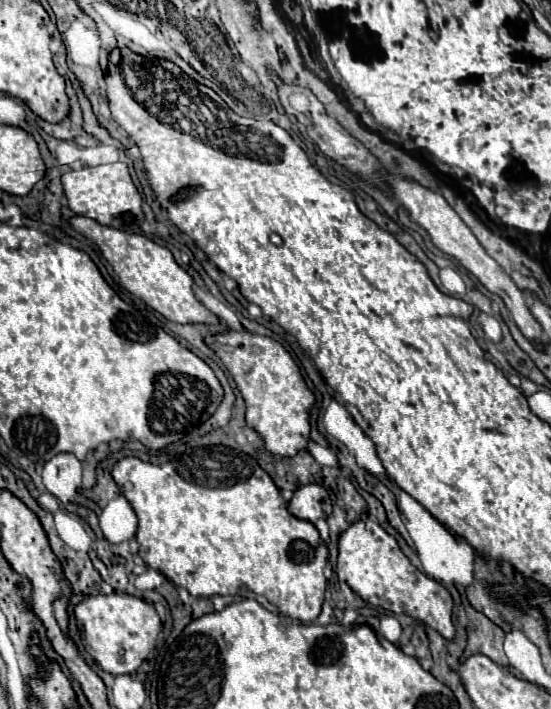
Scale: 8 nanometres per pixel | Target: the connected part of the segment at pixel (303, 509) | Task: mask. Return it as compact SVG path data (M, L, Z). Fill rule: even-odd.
M321 484L299 486L289 502L289 512L301 520L317 522L331 514L331 500L327 490Z

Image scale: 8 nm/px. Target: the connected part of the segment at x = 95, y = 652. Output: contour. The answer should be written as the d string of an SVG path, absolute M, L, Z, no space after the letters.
M117 592L111 596L87 596L81 604L75 606L75 618L77 622L83 622L87 652L97 660L97 664L105 672L113 676L133 674L153 652L155 640L161 632L161 618L153 604Z

